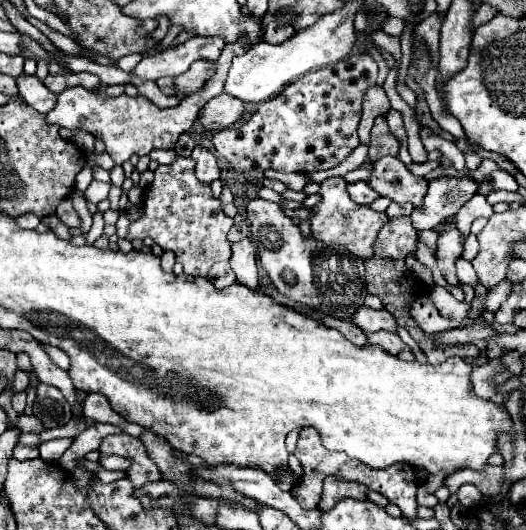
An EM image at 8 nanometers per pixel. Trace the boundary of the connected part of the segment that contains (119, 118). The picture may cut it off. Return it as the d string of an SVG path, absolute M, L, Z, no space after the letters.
M239 39L237 43L225 45L221 57L217 59L215 77L209 79L199 93L187 95L177 107L159 109L151 101L147 101L143 95L137 95L137 97L119 95L119 97L111 99L103 93L93 93L93 91L87 91L83 87L71 87L71 89L59 93L57 105L53 107L53 111L49 111L45 115L45 119L47 119L47 123L55 123L59 127L85 129L85 131L101 137L105 143L105 151L111 155L111 159L117 165L129 161L131 155L149 155L153 149L173 149L179 135L187 133L193 127L193 123L199 115L199 109L205 105L205 101L223 93L223 85L227 79L231 59L235 55L243 55L247 49L249 49L249 43L245 39Z

